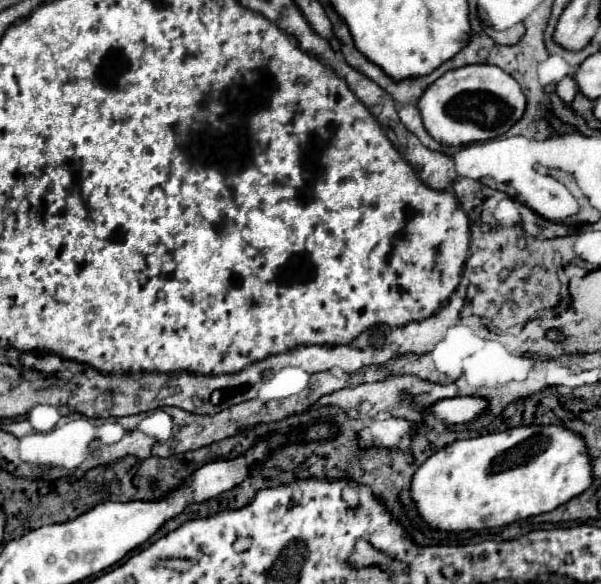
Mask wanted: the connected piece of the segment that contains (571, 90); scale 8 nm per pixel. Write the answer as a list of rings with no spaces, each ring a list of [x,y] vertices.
[[[565,76],[565,78],[557,84],[555,92],[557,92],[557,96],[559,96],[567,106],[571,106],[571,102],[573,102],[573,98],[575,98],[575,94],[577,94],[577,86],[575,86],[575,82],[573,82],[571,76]]]

